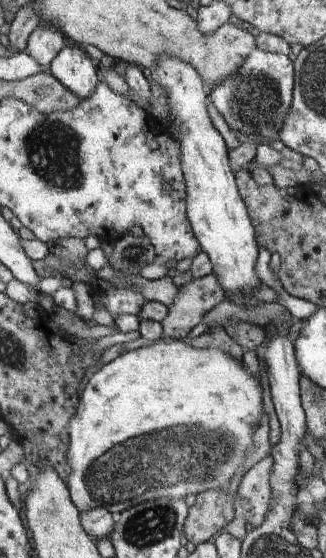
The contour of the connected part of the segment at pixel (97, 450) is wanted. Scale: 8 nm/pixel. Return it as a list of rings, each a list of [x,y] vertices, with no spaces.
[[[174,339],[171,342],[156,342],[155,344],[146,345],[136,350],[125,351],[116,359],[108,364],[100,365],[99,370],[88,380],[86,387],[81,395],[81,401],[78,403],[76,416],[68,424],[68,466],[70,474],[66,480],[69,487],[70,496],[80,512],[92,510],[92,508],[106,508],[111,513],[124,512],[127,508],[154,500],[155,498],[184,498],[191,494],[199,495],[201,492],[208,492],[210,489],[233,489],[238,479],[239,471],[246,464],[246,456],[250,456],[250,436],[252,428],[260,426],[262,412],[262,392],[258,384],[258,376],[250,372],[243,364],[242,360],[236,360],[233,355],[226,354],[220,348],[195,348],[190,344],[184,343],[180,339]]]

